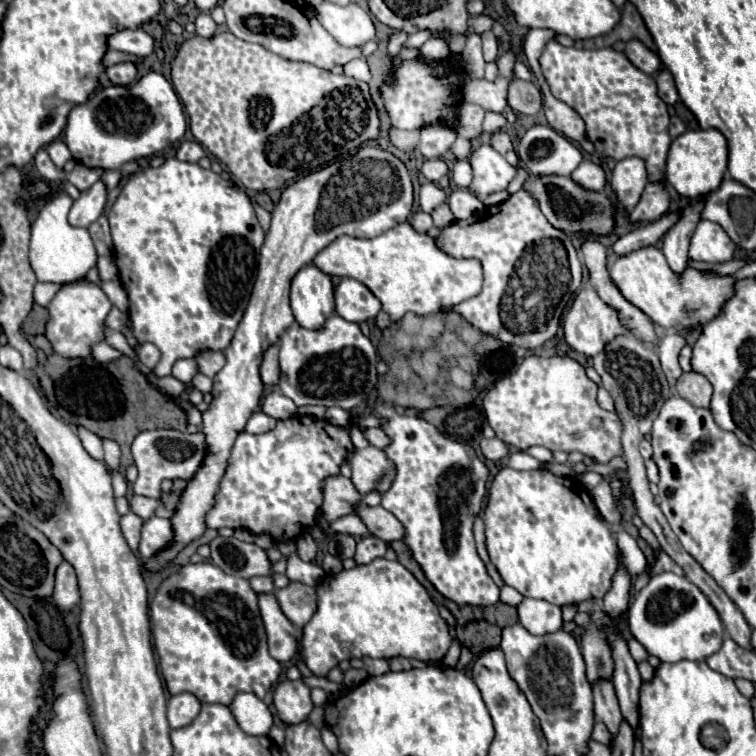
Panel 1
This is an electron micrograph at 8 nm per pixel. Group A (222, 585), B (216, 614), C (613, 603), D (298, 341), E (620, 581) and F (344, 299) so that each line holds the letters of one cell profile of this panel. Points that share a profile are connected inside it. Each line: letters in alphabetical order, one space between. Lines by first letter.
A B
C E
D
F

